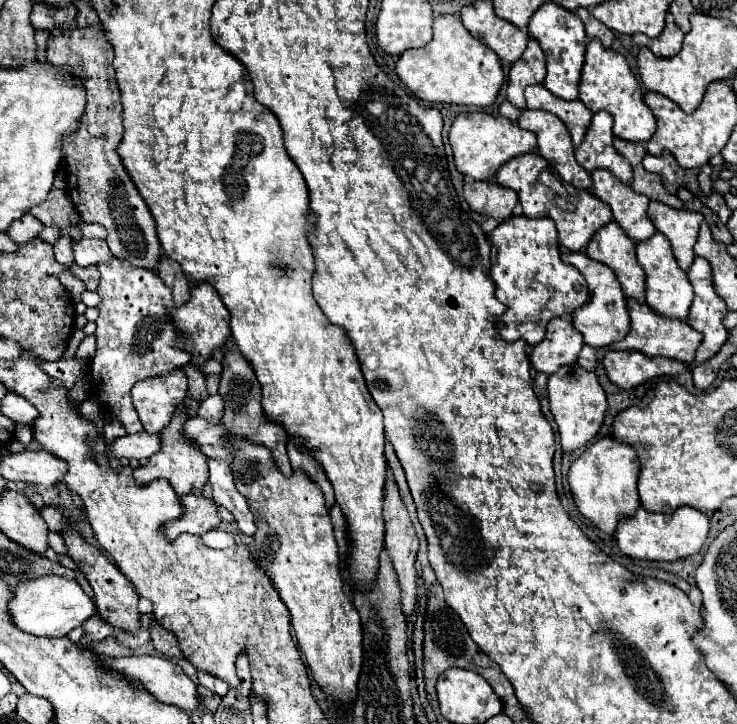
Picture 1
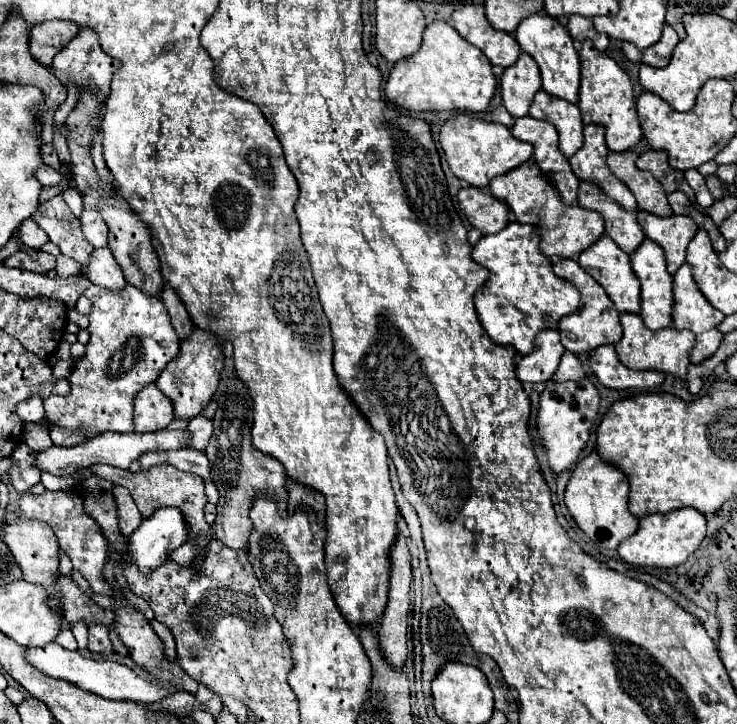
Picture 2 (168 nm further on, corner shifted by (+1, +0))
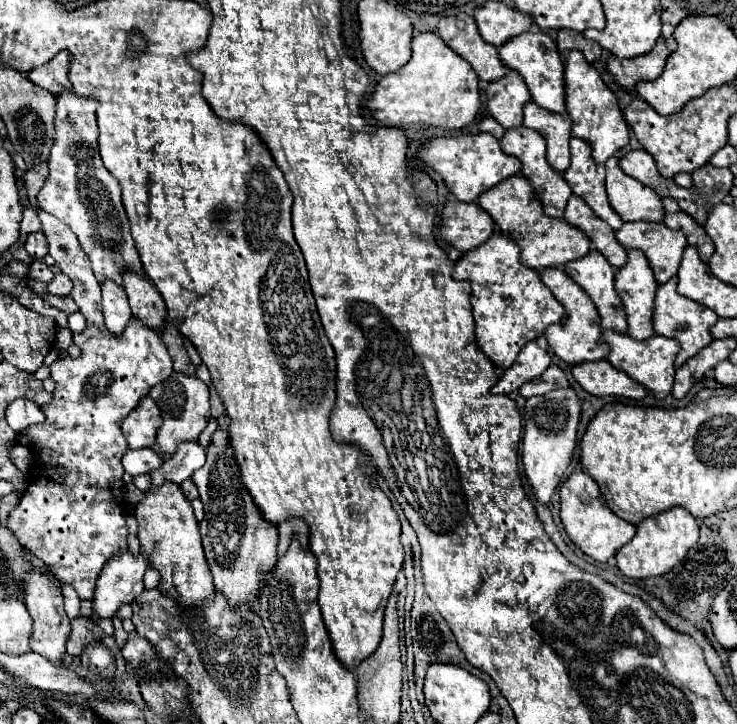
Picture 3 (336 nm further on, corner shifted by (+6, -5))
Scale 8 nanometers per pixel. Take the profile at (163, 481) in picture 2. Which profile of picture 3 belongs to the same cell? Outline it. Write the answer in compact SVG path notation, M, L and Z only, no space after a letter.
M166 480L156 490L144 492L144 498L134 508L134 516L138 520L138 538L142 544L140 550L150 556L152 566L162 576L158 588L162 588L162 592L168 596L174 596L186 608L200 606L204 598L214 596L212 572L206 564L198 536L198 520L180 484Z

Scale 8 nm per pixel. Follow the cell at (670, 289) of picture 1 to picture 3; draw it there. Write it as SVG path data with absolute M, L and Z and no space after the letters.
M630 250L628 262L616 272L616 292L624 302L628 334L636 340L646 340L656 334L652 328L656 290L658 284L644 252Z

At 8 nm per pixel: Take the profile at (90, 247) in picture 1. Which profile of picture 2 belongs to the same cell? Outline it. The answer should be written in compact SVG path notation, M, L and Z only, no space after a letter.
M107 247L93 251L91 261L89 261L89 275L87 277L93 285L109 289L109 291L121 291L127 283L119 263L115 261L113 253Z

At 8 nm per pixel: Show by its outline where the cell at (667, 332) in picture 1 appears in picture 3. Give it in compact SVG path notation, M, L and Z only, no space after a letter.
M604 330L602 336L606 336L604 340L608 340L608 344L610 344L608 362L614 368L624 370L630 378L638 380L642 386L646 386L650 392L654 392L656 398L664 398L670 394L672 384L674 384L674 358L680 348L678 340L670 340L664 336L652 336L644 342L638 342L632 336L618 334L614 330Z

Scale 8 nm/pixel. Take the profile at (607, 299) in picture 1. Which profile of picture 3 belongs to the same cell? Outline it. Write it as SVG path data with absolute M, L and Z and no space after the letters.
M546 268L542 270L542 282L550 288L550 292L564 304L566 314L564 320L550 326L544 336L552 348L552 352L562 358L568 364L578 364L578 362L590 362L590 360L602 360L608 356L610 346L608 342L602 338L602 326L600 326L600 314L594 306L594 302L590 300L590 296L564 272L558 268Z

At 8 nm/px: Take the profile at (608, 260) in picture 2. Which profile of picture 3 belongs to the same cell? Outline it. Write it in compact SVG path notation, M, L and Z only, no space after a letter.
M592 250L584 258L566 264L564 272L590 294L598 314L602 316L602 328L610 328L620 334L628 332L624 304L614 288L616 270L608 260L604 260L604 256L600 256L598 250Z

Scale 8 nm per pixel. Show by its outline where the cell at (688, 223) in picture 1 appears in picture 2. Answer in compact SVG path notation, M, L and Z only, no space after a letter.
M637 211L637 221L647 239L655 241L667 259L667 271L673 275L685 263L689 241L697 233L697 225L687 215L657 217L647 211Z

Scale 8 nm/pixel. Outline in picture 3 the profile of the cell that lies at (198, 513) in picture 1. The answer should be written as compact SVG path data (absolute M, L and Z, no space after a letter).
M124 550L114 556L102 576L98 576L98 588L94 594L94 612L100 618L112 618L122 604L134 602L144 592L144 572L150 566L146 554L132 554Z

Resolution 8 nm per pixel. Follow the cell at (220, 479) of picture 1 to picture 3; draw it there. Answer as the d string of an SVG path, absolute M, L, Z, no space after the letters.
M142 448L142 450L128 450L122 456L122 466L130 476L138 474L150 474L158 466L162 466L162 458L152 450L152 448Z

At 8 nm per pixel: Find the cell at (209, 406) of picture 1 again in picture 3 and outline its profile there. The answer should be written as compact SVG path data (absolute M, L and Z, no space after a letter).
M192 440L180 442L176 452L164 460L162 468L154 470L150 474L152 476L152 488L150 490L154 490L164 480L170 480L176 484L184 482L186 478L192 476L194 470L204 466L204 460L206 460L206 454L204 454L204 446L200 446L200 442L192 442Z

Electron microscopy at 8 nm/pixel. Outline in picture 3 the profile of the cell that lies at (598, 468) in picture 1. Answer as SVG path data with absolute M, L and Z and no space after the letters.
M574 472L562 484L562 488L560 488L560 518L562 518L562 526L568 532L570 540L584 554L592 556L598 562L608 562L608 558L614 556L618 548L628 544L636 534L634 524L618 518L608 508L598 484L586 472Z

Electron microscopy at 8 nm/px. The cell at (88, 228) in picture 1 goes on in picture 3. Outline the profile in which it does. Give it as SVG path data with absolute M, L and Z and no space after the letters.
M64 90L56 96L56 136L48 162L50 174L38 192L38 206L72 228L84 252L92 260L92 270L98 282L114 280L122 286L122 272L126 268L132 268L138 274L144 274L144 270L130 236L130 224L120 200L120 184L104 168L98 154L98 104L100 102L94 96L80 96L74 90Z

